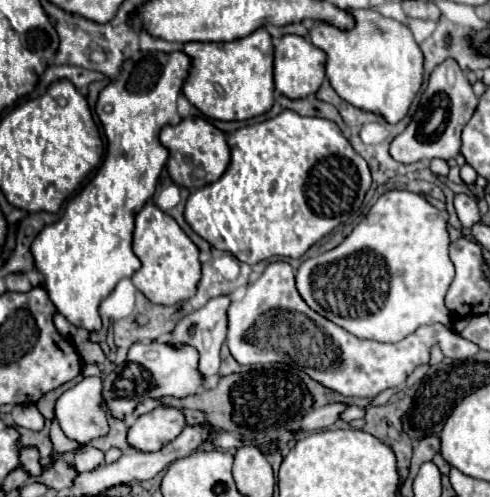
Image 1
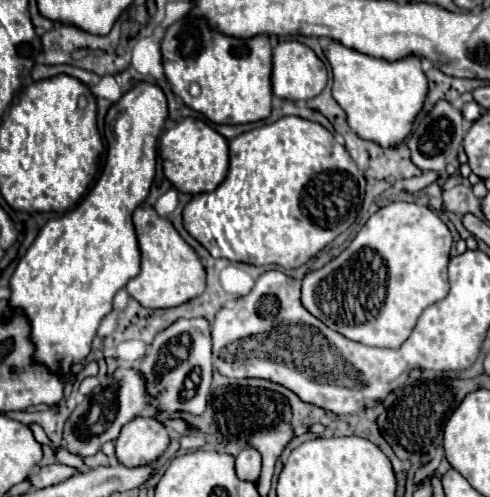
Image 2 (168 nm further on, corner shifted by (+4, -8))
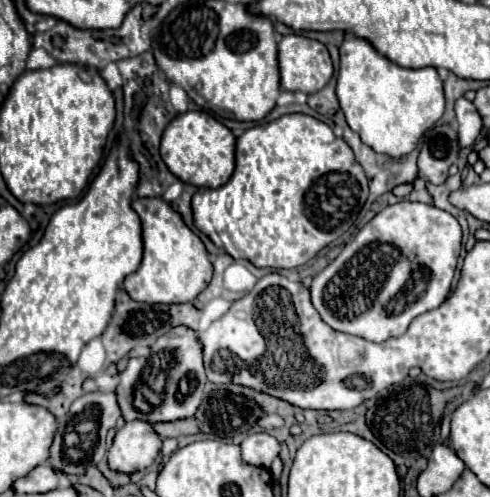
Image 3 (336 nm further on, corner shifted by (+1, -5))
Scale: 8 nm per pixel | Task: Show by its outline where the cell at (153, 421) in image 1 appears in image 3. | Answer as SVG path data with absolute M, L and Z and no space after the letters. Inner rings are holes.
M128 421L118 429L108 449L108 465L122 473L134 473L154 463L162 449L162 439L148 421Z

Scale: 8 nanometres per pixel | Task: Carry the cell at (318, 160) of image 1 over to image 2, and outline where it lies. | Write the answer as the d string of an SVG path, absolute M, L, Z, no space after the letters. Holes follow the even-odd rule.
M283 116L279 118L277 122L273 124L265 124L265 126L259 126L255 130L249 130L245 134L239 134L237 138L229 140L229 156L231 156L231 162L229 162L229 174L227 178L213 190L213 192L205 192L205 194L199 194L195 196L183 210L183 224L187 228L187 232L197 240L201 242L209 254L213 258L227 258L231 262L245 262L245 264L253 264L253 266L281 266L281 268L299 268L303 266L307 260L311 260L319 250L323 250L327 244L331 244L341 232L345 232L353 222L355 222L355 216L357 216L357 210L359 210L359 204L363 200L363 190L365 190L365 178L363 174L359 172L359 168L355 166L355 162L351 160L349 152L345 150L345 146L337 144L333 134L323 128L321 124L317 122L311 122L311 120L305 120L305 118L299 118L299 116Z

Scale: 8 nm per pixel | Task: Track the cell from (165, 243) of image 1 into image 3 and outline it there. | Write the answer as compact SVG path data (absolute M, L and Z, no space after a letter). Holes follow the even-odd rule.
M160 197L134 199L132 209L142 221L144 259L142 265L124 279L124 289L134 301L142 303L188 303L204 291L212 279L212 263L198 235L194 235L170 203Z

